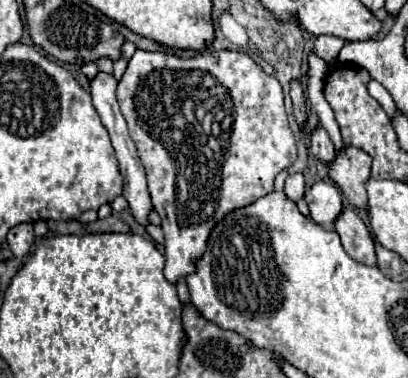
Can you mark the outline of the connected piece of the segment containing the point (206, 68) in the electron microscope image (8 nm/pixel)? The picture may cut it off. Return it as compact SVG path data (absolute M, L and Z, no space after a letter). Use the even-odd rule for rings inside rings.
M136 49L118 83L116 97L130 137L136 143L138 157L146 167L152 205L162 219L166 237L164 275L170 283L176 283L178 277L186 277L196 269L194 261L202 257L212 227L226 213L268 195L276 175L296 161L296 141L284 111L284 93L274 77L266 75L240 51L204 51L196 57L182 59L166 51L150 53ZM200 101L204 101L206 111L198 115Z

